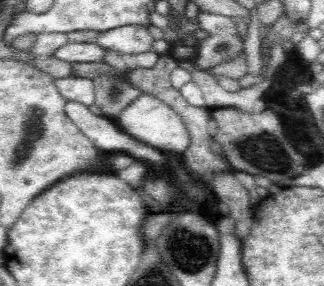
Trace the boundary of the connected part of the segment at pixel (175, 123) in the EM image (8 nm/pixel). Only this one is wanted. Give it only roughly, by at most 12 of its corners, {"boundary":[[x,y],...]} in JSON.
{"boundary":[[146,93],[114,118],[162,152],[183,153],[190,133],[172,107]]}

